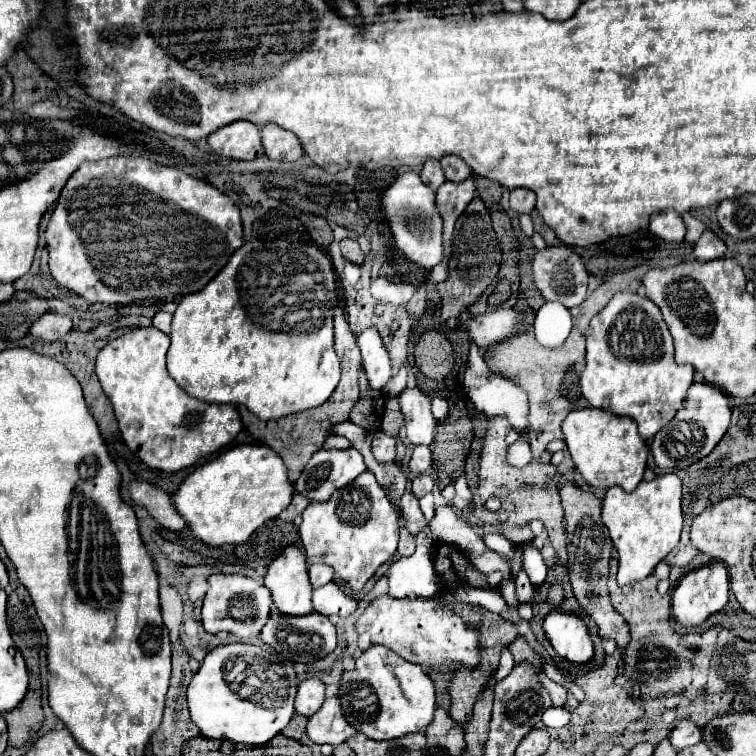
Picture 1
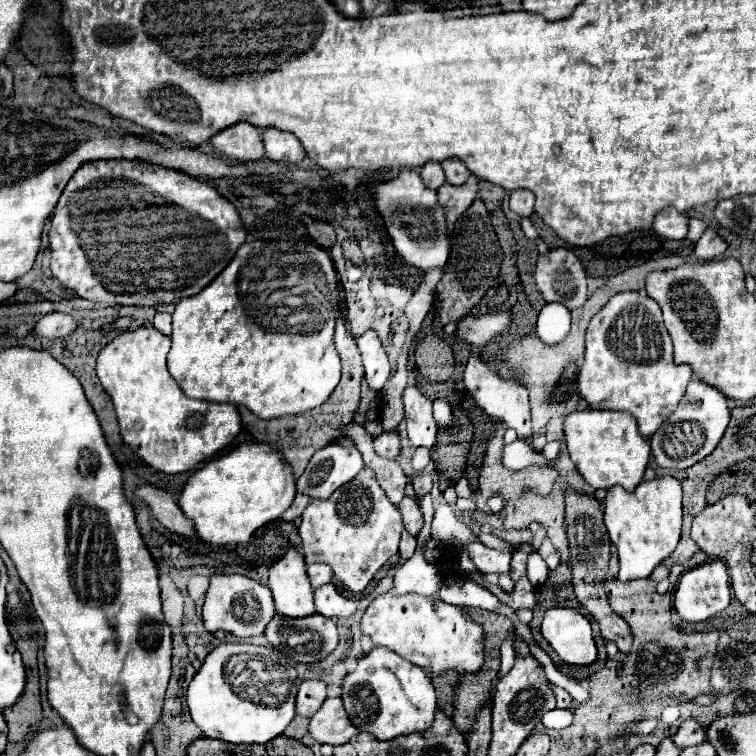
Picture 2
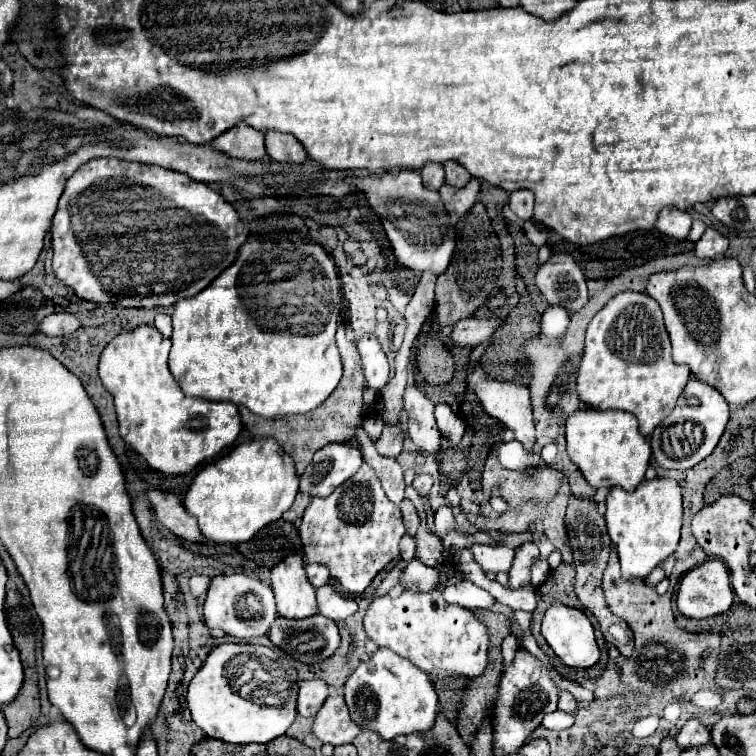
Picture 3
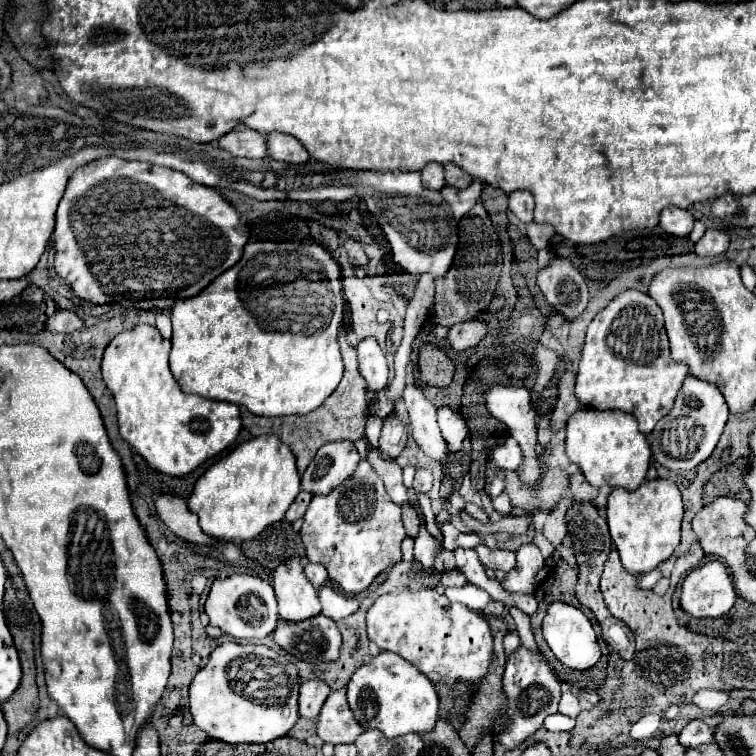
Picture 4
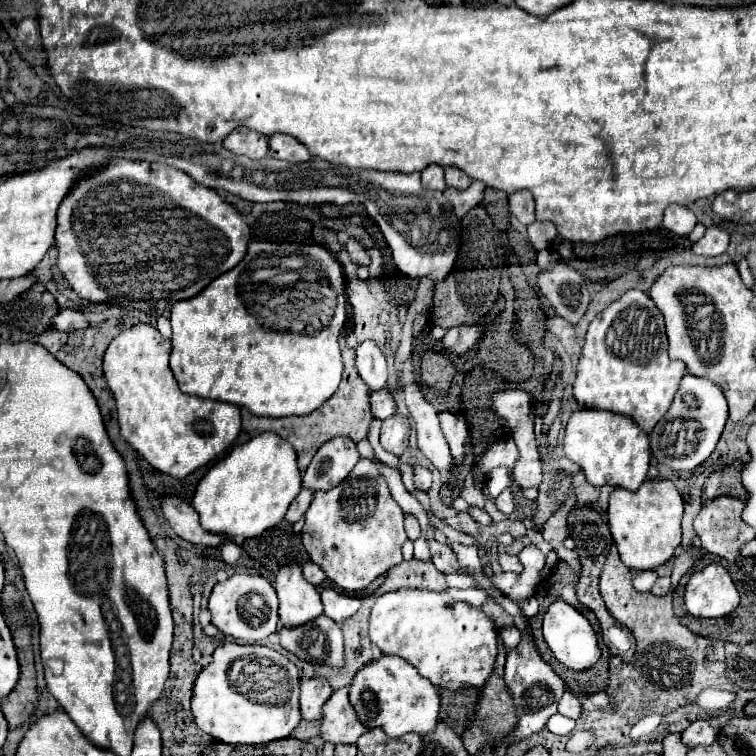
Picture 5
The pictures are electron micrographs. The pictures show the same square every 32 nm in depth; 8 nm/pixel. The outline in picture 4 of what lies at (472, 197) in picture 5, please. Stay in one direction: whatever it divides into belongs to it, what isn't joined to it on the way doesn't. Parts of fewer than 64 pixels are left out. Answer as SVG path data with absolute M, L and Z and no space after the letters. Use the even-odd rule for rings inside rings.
M472 180L472 184L464 190L458 190L458 188L452 188L452 186L444 186L440 190L440 194L444 196L444 202L450 206L456 221L460 220L478 202L480 192L482 192L482 182L480 180Z

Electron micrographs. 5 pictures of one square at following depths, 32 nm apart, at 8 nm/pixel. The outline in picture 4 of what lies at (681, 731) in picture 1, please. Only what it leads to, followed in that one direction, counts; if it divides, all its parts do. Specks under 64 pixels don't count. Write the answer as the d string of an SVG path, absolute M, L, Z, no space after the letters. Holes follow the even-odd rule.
M690 720L678 734L678 740L684 748L696 748L702 744L710 744L712 738L714 738L714 730L708 728L702 720Z

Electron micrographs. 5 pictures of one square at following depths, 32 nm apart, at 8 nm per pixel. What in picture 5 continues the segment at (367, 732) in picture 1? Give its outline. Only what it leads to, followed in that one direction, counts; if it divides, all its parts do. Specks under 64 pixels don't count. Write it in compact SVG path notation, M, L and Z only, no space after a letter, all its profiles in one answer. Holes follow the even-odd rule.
M382 654L378 660L372 660L362 670L356 672L350 684L350 704L356 710L356 716L368 728L382 728L390 738L416 732L420 736L432 732L438 722L440 698L438 688L400 656Z

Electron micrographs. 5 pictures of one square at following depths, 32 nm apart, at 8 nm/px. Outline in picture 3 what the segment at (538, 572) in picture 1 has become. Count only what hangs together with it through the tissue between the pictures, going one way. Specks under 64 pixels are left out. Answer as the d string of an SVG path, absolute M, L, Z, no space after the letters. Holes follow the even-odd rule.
M546 560L534 562L534 564L532 564L532 584L534 584L534 586L540 586L540 584L546 580L548 572L550 572L550 566L548 566Z

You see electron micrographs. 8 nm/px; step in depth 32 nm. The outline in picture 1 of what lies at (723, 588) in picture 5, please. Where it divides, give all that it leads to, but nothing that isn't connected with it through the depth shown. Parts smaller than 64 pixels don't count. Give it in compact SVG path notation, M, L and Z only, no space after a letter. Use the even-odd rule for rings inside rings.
M718 562L718 564L710 564L710 566L702 566L700 570L688 572L678 588L672 594L672 616L674 622L682 628L696 628L700 626L710 614L718 612L724 608L724 604L728 602L728 590L730 590L730 582L728 582L728 572L726 568Z

